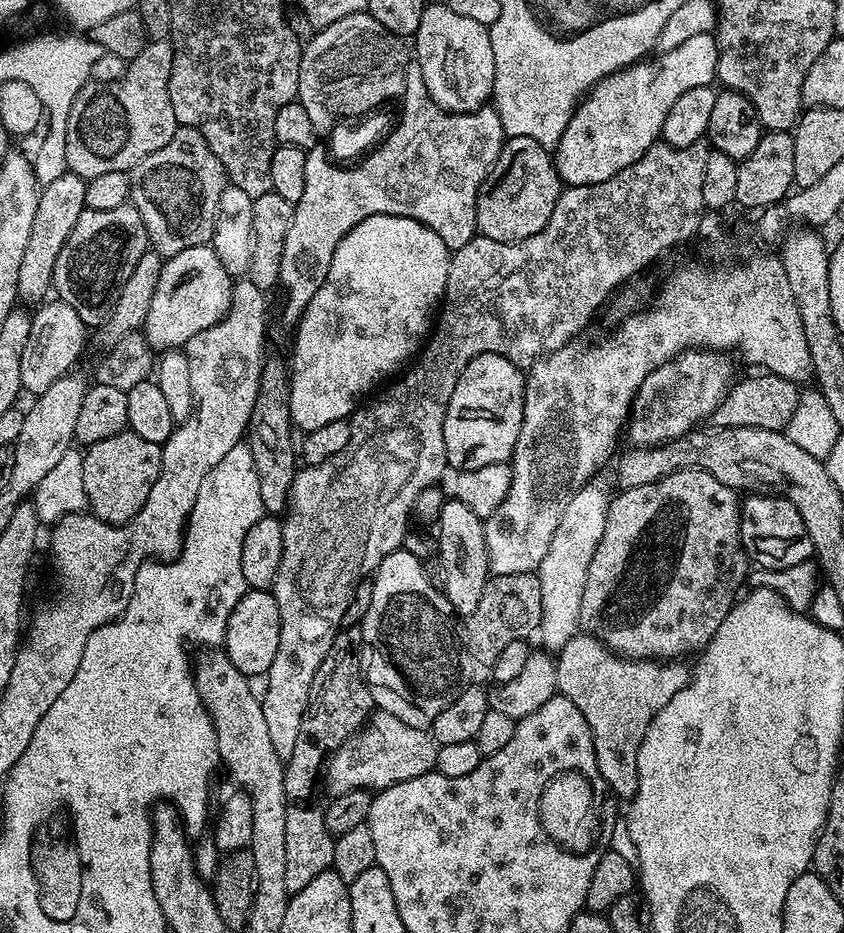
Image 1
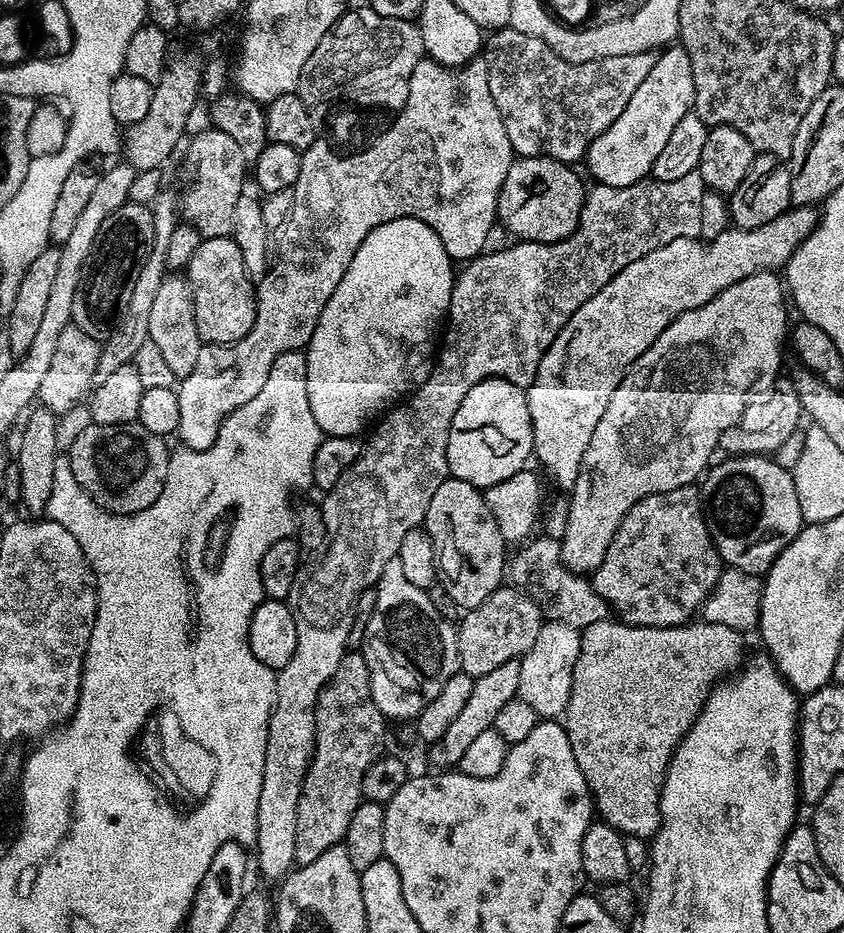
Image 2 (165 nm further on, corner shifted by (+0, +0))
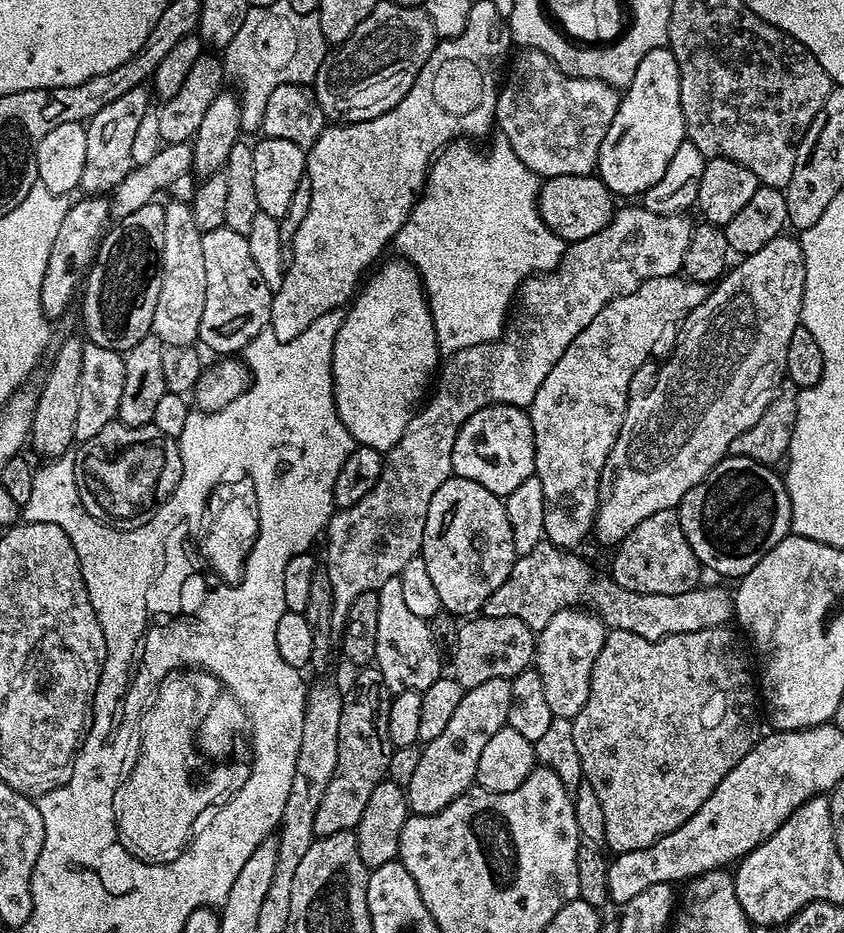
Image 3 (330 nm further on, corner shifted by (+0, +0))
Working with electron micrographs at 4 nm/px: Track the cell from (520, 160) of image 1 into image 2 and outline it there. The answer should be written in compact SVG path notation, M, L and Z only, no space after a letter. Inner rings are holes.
M522 156L513 159L506 174L506 182L502 182L502 190L498 194L496 218L499 227L504 227L517 241L530 244L563 242L570 234L574 234L586 195L586 184L580 181L576 171L575 167L558 162L549 156Z

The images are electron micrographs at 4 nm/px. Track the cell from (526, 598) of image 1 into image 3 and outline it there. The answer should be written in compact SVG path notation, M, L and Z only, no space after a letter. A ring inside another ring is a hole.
M477 614L465 619L456 632L456 649L452 652L451 675L464 689L490 682L490 678L507 680L524 671L536 655L536 636L533 629L518 618L494 618Z

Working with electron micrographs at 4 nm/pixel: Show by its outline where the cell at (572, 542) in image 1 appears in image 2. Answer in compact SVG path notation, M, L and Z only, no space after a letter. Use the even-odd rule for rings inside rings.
M775 271L759 272L750 278L742 278L742 282L734 282L734 286L722 290L722 294L718 294L710 302L706 302L702 306L682 314L674 322L670 322L670 326L666 326L666 330L662 330L662 334L656 339L654 346L650 346L650 350L646 350L646 354L642 354L642 358L638 358L632 363L632 369L622 378L618 390L614 390L606 414L602 414L598 426L594 426L594 434L590 434L590 446L586 446L586 454L582 458L582 466L576 484L570 489L572 501L568 504L568 521L564 524L564 536L561 535L559 541L560 557L571 572L591 574L598 566L602 566L602 558L606 558L606 550L610 546L622 518L626 518L628 511L642 498L646 498L650 494L662 494L666 490L678 490L695 485L705 475L709 465L713 463L712 455L715 454L719 444L721 447L726 433L740 423L746 406L757 398L763 397L777 383L775 380L776 375L780 372L780 355L783 354L784 348L786 352L786 337L790 332L790 323L788 324L789 305L786 303L786 288L781 277L779 280L776 276L779 275Z

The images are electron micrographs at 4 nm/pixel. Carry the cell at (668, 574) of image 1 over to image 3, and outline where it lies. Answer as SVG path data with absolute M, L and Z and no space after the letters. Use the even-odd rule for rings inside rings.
M658 510L643 522L638 522L626 538L615 545L610 575L618 586L642 594L686 594L686 590L701 583L702 566L690 550L690 542L680 525L676 510Z

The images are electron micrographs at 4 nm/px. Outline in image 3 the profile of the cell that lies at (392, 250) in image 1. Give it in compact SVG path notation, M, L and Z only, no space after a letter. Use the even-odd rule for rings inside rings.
M399 263L384 264L376 273L373 271L367 277L368 285L366 280L355 293L334 338L332 355L338 418L359 447L373 448L381 454L387 454L402 438L442 360L424 283L411 264Z

